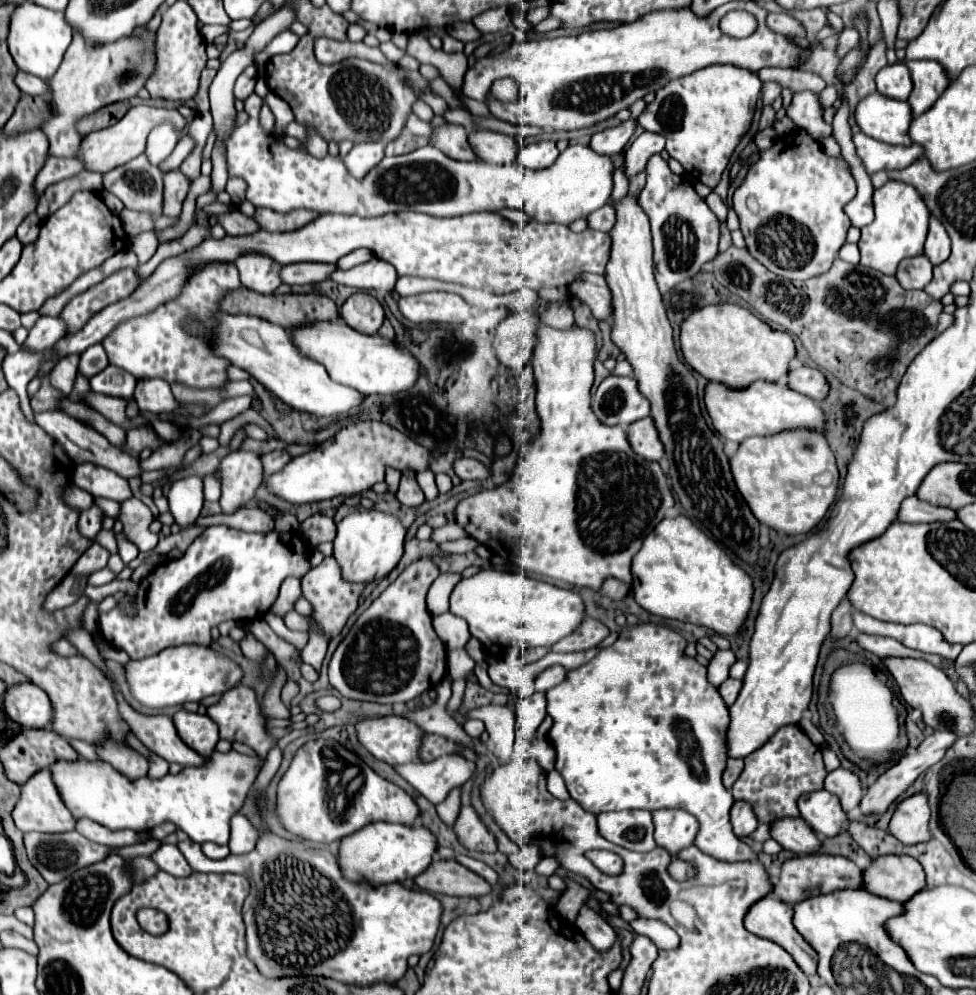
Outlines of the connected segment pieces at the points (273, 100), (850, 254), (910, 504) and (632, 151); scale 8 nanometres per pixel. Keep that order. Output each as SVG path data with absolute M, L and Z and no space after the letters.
M268 93L264 97L264 103L270 107L270 111L274 113L276 117L276 125L274 125L274 135L278 135L280 141L284 141L284 129L290 121L294 121L294 115L292 115L292 109L288 107L286 101L282 101L278 95L274 93Z
M844 243L840 253L838 253L840 259L846 259L848 263L858 263L860 261L860 251L858 251L858 245L852 245L852 243Z
M916 495L906 497L898 509L898 521L902 523L934 523L934 521L952 521L954 511L930 505L920 501Z
M644 131L628 149L626 149L626 175L636 175L642 171L652 155L662 153L666 139L658 133Z

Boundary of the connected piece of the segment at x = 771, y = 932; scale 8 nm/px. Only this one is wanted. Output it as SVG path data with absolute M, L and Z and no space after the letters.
M770 893L754 903L754 907L748 909L744 917L744 927L758 935L766 937L780 947L784 947L792 959L798 963L798 967L806 975L816 973L816 955L812 947L798 935L798 931L792 925L792 907L780 899L774 899Z

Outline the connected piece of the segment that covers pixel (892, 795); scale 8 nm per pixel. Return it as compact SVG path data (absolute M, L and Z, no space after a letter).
M950 729L934 731L932 735L928 735L928 737L920 743L920 747L918 747L914 753L901 756L900 761L898 761L894 767L890 767L884 775L880 775L880 777L868 787L866 795L864 795L862 801L860 801L862 813L864 813L864 815L882 815L882 813L886 813L888 807L918 779L920 773L924 773L930 765L938 763L938 761L944 757L944 753L954 745L956 739L958 739L958 735L956 735L954 731L950 731Z

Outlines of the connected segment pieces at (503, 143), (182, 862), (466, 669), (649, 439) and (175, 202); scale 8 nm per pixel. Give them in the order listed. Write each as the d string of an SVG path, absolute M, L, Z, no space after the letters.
M486 129L470 131L468 141L474 147L474 153L482 161L490 161L490 163L516 161L516 155L518 155L518 149L520 149L518 143L516 143L516 137L498 135L496 131L486 131Z
M162 843L150 857L158 865L158 869L162 869L174 877L188 877L192 873L188 861L184 859L184 855L178 851L176 845Z
M458 649L458 651L450 651L448 653L448 679L456 681L456 679L466 679L472 671L474 671L474 661L468 657L466 649Z
M650 417L634 421L626 435L636 455L642 455L648 461L660 461L664 457L664 447L658 439L658 431L654 431L654 421Z
M176 169L164 175L164 205L162 215L166 217L178 217L182 211L182 203L188 195L190 181Z

